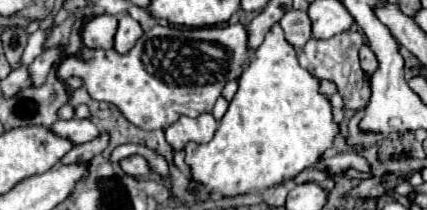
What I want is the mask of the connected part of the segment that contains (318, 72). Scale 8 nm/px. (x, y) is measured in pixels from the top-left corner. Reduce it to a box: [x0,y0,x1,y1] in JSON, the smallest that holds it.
[299,29,371,111]

